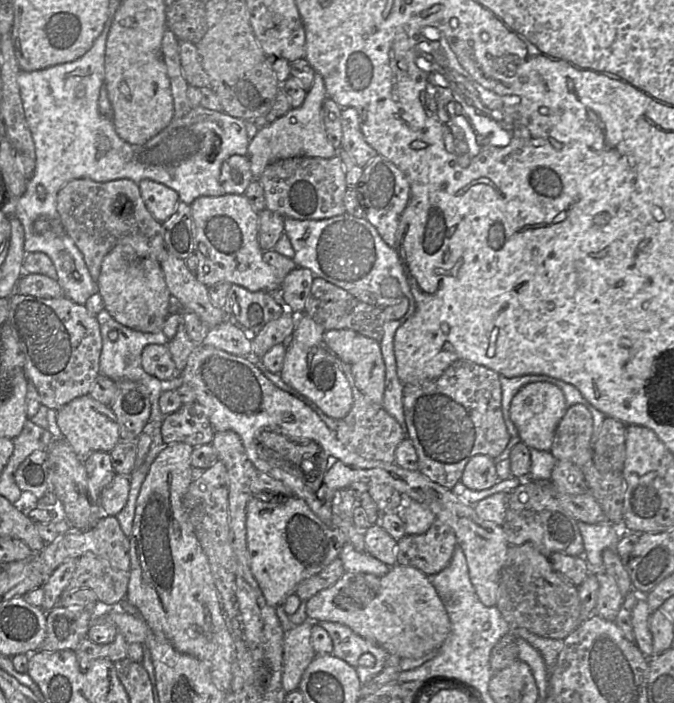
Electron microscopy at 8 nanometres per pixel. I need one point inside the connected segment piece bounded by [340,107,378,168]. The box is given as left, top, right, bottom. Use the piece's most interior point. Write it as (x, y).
(353, 142)

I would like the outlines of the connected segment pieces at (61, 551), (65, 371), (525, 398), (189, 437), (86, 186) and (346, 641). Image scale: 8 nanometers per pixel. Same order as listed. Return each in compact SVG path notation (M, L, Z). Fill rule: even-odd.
M103 515L97 524L87 530L70 529L68 533L47 544L40 553L43 580L47 581L53 571L69 558L80 558L86 552L92 552L107 560L110 565L121 571L130 571L130 538L124 534L116 516Z
M14 293L9 297L6 324L16 333L25 356L24 373L35 385L41 404L58 410L73 399L89 394L99 375L102 337L97 317L85 305L65 295L40 298Z
M547 381L532 382L523 386L513 397L510 418L518 430L518 436L529 448L541 451L551 449L555 430L568 406L562 390Z
M196 401L182 403L176 411L164 416L161 425L165 444L184 442L193 447L211 444L214 433L208 416Z
M88 178L71 180L58 192L57 210L66 233L82 252L95 282L99 279L104 257L117 245L122 245L123 252L128 256L135 256L139 259L156 259L159 263L162 261L163 251L167 250L162 223L149 212L142 199L138 184L130 179L116 179L108 182L96 182Z
M320 621L317 624L330 635L333 642L332 654L356 670L361 685L368 683L383 670L389 653L381 646L356 634L343 624L329 621ZM366 653L375 657L374 666L364 667L360 664L359 658Z

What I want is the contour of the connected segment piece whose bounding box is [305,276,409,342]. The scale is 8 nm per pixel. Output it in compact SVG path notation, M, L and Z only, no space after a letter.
M315 276L305 305L305 314L321 325L325 331L330 329L350 329L380 342L383 337L384 324L391 320L400 319L407 312L408 307L409 302L405 297L402 297L399 304L392 306L368 304L358 300L345 289Z

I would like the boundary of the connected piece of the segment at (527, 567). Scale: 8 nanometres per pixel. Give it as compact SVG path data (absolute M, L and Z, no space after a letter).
M528 542L509 546L500 572L497 600L496 606L505 621L510 624L510 631L512 628L525 628L540 637L564 640L584 621L578 587L556 572L550 564L549 557L541 554L532 543Z

